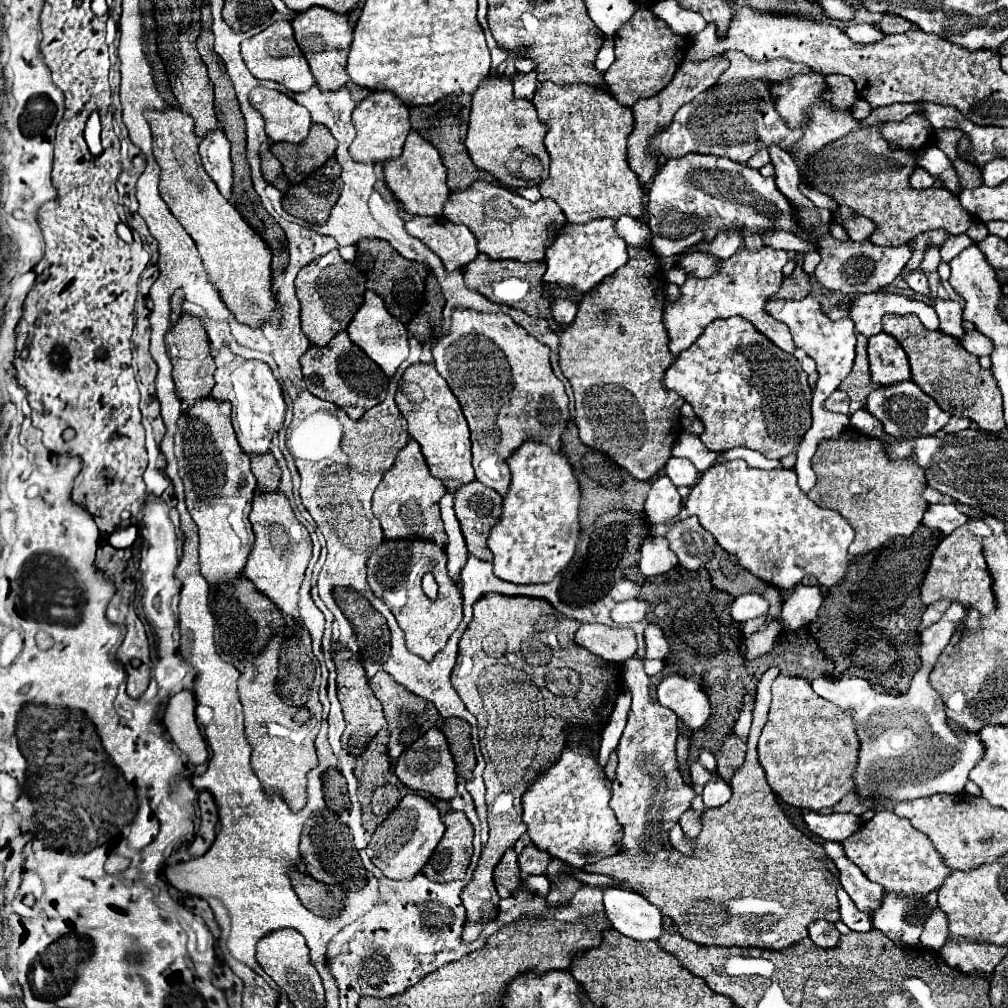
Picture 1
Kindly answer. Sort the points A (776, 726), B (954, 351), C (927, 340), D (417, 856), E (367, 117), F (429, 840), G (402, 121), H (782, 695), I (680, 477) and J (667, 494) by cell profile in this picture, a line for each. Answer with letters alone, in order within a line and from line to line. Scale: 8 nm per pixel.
A H
B C
D F
E G
I
J

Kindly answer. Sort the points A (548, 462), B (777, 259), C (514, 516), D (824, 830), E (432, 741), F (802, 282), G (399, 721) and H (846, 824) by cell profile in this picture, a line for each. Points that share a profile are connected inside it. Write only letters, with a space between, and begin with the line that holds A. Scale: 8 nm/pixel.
A C
B
D H
E
F
G

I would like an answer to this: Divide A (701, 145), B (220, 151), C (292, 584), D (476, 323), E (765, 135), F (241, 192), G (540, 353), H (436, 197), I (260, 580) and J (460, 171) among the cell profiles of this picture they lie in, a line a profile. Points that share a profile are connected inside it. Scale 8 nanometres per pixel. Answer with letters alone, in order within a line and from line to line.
A E
B
C I
D G
F
H
J

